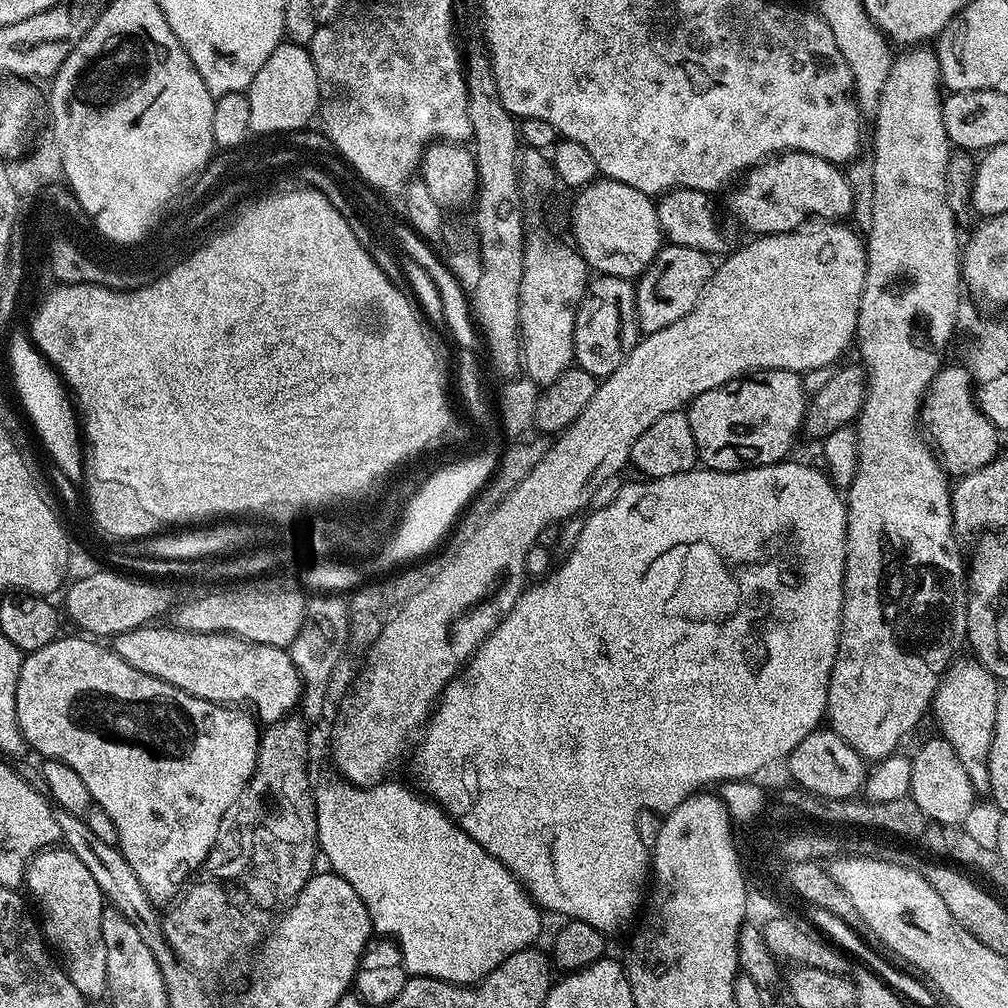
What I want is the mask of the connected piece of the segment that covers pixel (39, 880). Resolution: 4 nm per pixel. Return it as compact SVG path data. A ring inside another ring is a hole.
M66 847L44 848L29 860L23 887L28 888L30 900L32 895L31 903L40 907L38 920L42 931L58 956L60 951L59 959L70 982L74 982L86 998L103 997L108 990L106 942L102 942L102 914L106 910L106 898L102 890L98 890L98 882L94 882L90 870L86 870L82 861Z

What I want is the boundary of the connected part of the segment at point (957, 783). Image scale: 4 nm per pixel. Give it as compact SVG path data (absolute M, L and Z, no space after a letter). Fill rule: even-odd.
M943 738L928 740L916 754L911 757L912 773L910 774L910 797L929 821L944 824L943 826L960 826L972 812L972 803L978 799L966 770L962 770L962 762L958 762L958 754L954 754L954 746Z

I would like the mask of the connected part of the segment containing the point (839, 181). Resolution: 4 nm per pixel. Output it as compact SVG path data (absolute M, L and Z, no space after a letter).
M782 152L748 169L743 180L741 188L733 187L727 193L728 212L746 231L752 232L748 234L794 232L807 225L811 216L821 216L819 219L824 222L840 222L853 215L847 175L837 165L814 154Z

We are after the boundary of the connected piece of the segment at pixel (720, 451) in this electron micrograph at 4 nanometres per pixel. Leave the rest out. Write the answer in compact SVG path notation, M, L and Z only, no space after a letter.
M765 368L726 382L714 390L706 390L706 394L698 394L687 405L686 415L694 434L699 463L713 472L741 472L743 468L781 463L791 453L788 451L796 435L801 435L805 411L806 389L801 373Z

